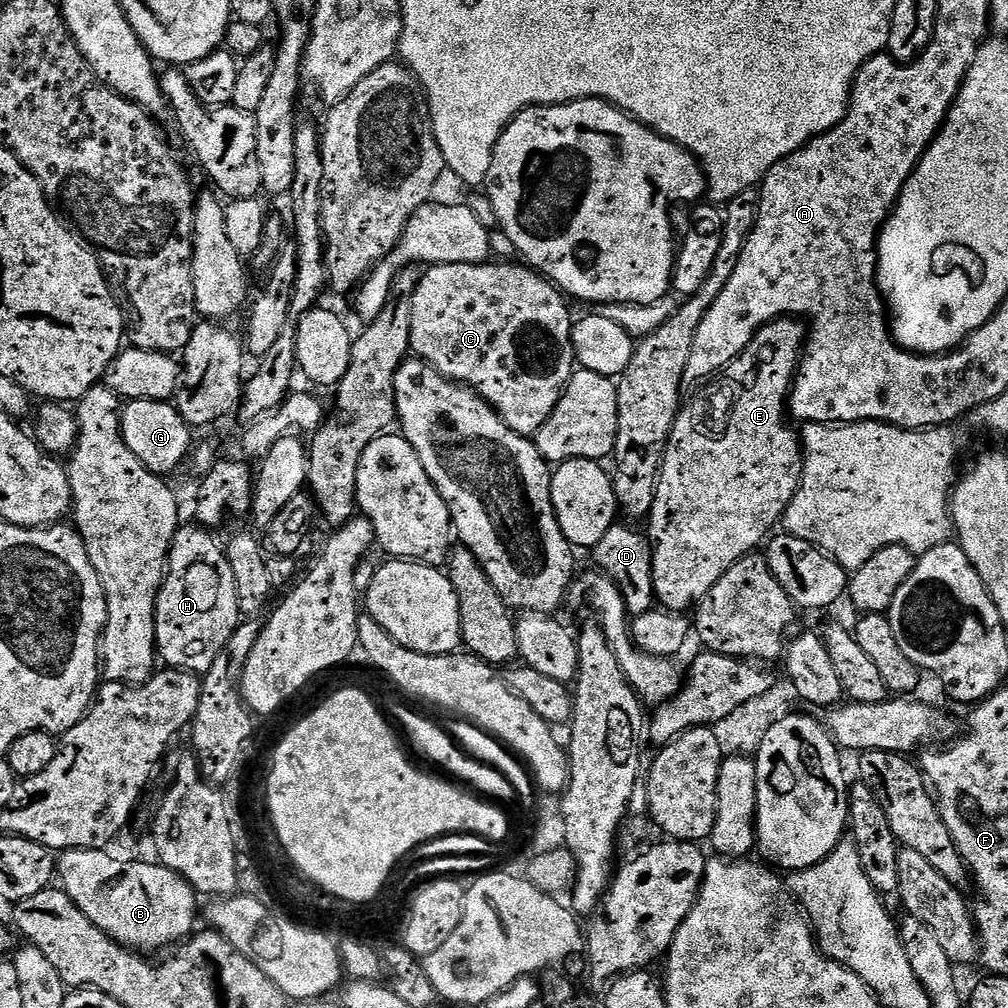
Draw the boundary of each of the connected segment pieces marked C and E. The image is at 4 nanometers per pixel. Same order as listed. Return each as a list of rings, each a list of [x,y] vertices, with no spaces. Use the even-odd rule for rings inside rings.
[[[520,264],[431,265],[414,290],[410,342],[411,351],[419,359],[425,360],[447,380],[474,389],[496,409],[510,430],[532,438],[550,414],[554,414],[578,361],[572,345],[574,316],[568,313],[565,293],[539,272]]]
[[[781,318],[765,324],[744,353],[723,369],[705,392],[698,393],[689,404],[687,401],[676,415],[650,517],[656,599],[667,611],[687,613],[688,607],[703,601],[739,560],[755,553],[759,549],[756,547],[769,539],[771,528],[781,523],[784,511],[800,488],[804,450],[797,429],[795,432],[791,428],[786,409],[805,348],[806,328],[799,319]]]

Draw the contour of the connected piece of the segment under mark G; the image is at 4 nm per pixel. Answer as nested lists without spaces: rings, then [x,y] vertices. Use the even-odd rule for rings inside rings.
[[[130,400],[124,405],[122,414],[122,434],[126,446],[134,450],[138,462],[142,462],[151,472],[164,478],[180,463],[189,459],[193,451],[193,429],[184,421],[175,403],[167,400]]]

